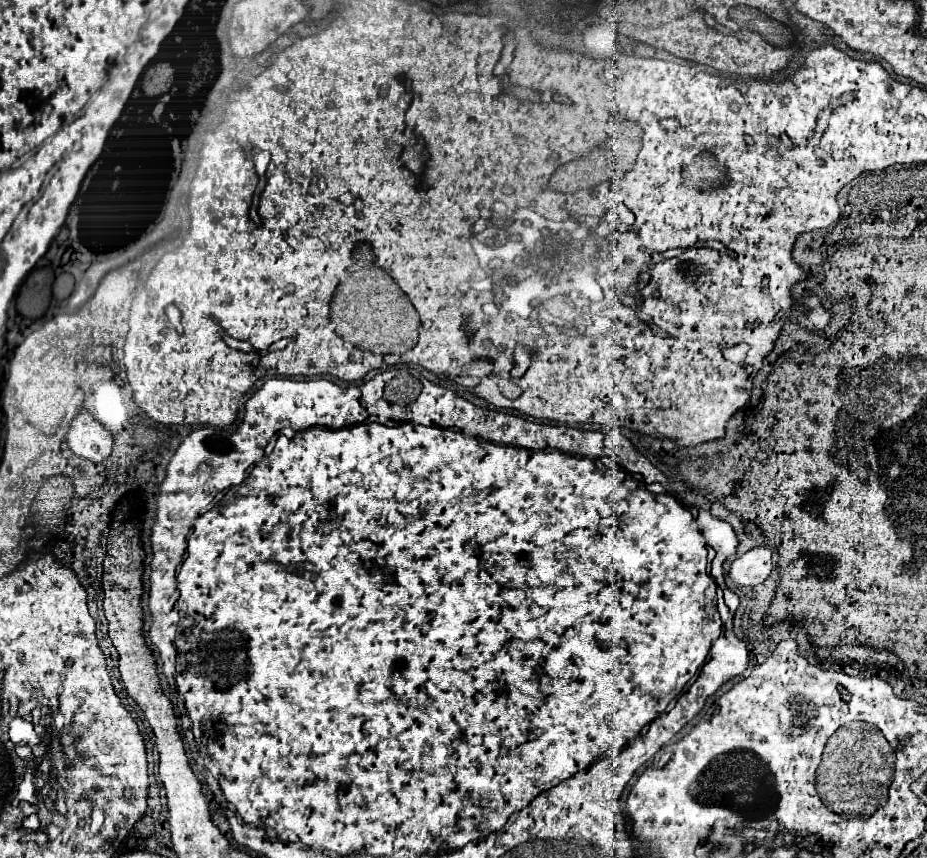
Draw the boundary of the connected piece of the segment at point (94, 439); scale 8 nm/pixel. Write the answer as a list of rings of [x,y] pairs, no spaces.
[[[81,411],[71,423],[67,443],[73,453],[93,463],[101,463],[111,455],[113,439],[101,423],[97,423],[87,411]]]

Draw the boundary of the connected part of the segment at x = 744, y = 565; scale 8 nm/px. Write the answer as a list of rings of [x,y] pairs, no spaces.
[[[753,547],[731,563],[729,577],[735,585],[759,585],[771,573],[771,549]]]

